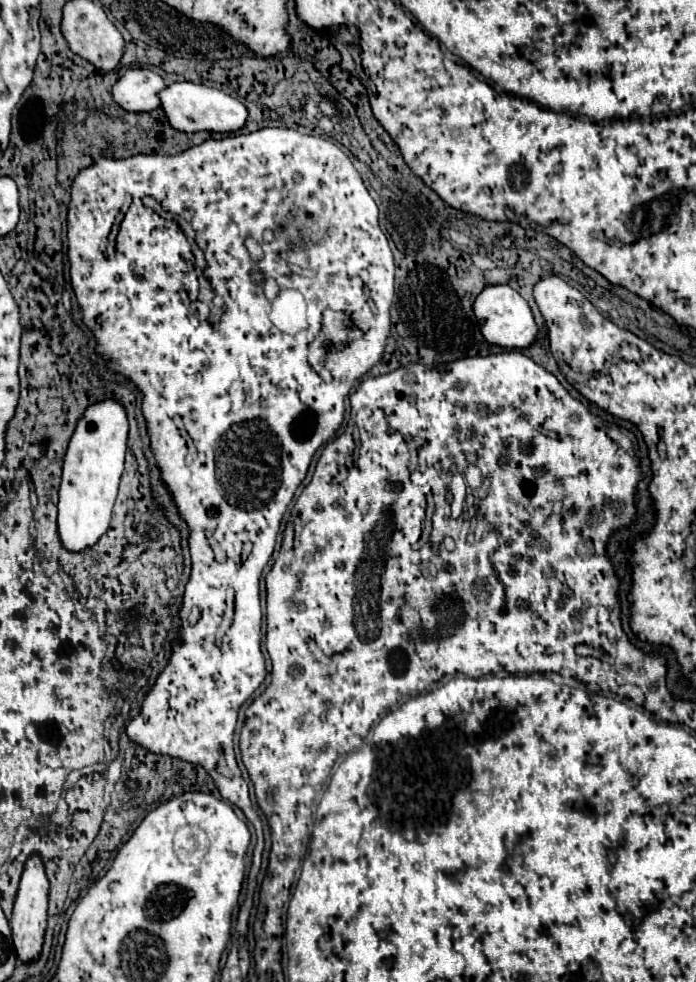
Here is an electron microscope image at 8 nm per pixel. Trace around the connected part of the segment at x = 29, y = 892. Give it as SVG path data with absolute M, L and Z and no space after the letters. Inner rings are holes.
M33 856L25 864L21 884L19 884L19 892L17 892L15 906L13 906L13 918L11 918L13 944L15 944L17 960L21 960L23 964L33 964L41 954L43 934L45 934L45 924L47 924L47 892L49 892L49 882L45 876L43 862L39 856Z

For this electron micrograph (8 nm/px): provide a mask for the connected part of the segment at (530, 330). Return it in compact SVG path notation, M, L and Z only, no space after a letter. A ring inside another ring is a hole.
M505 284L485 286L483 292L473 302L473 312L483 324L479 328L489 344L503 346L503 348L527 348L537 336L537 326L529 304L511 286L505 286Z

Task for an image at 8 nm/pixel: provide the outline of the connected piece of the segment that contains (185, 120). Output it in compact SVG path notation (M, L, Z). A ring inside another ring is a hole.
M173 82L167 86L167 90L163 90L163 94L159 94L159 98L169 124L181 132L237 132L247 124L249 118L247 108L239 100L205 84Z

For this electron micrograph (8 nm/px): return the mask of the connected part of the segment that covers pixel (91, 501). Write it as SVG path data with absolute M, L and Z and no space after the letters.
M107 398L87 406L83 416L79 418L65 454L63 480L59 488L57 526L59 538L67 550L85 550L107 532L111 508L119 488L119 478L123 472L127 432L127 410L115 398Z

